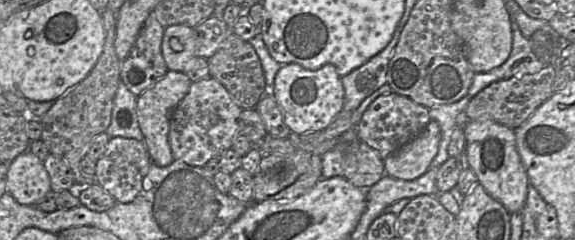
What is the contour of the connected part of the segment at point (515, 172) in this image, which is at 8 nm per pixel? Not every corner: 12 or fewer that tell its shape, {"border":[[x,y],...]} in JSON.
{"border":[[492,120],[463,130],[479,183],[510,214],[529,180],[515,130]]}

